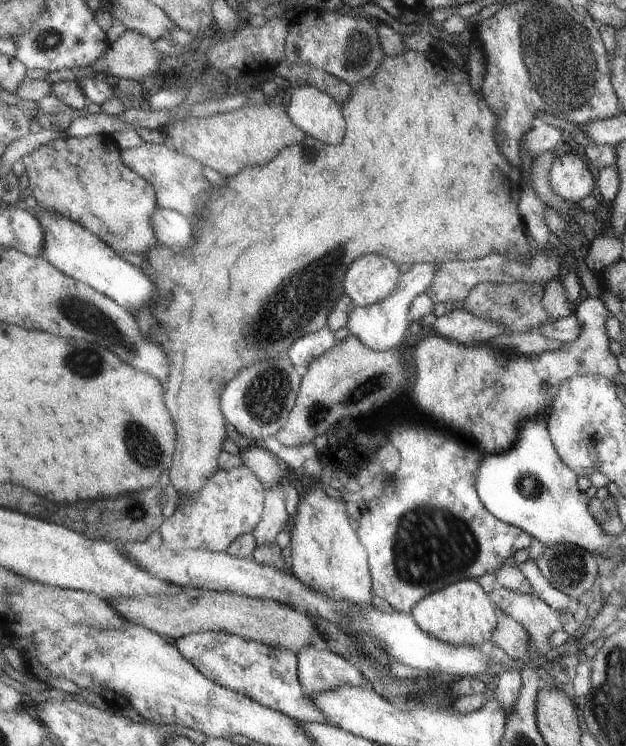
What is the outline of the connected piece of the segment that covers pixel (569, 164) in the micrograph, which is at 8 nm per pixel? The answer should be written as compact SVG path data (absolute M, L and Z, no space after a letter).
M575 154L559 156L551 166L549 180L557 196L577 206L597 192L597 176L591 166Z

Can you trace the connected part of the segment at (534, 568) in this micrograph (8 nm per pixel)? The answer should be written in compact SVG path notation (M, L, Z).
M529 560L529 562L525 562L525 564L521 564L523 566L523 570L525 570L525 576L529 578L529 582L533 584L533 596L537 596L537 598L541 598L541 600L545 600L549 606L553 606L555 610L559 610L559 612L565 612L565 608L569 606L569 602L571 602L571 596L567 594L567 592L563 592L563 590L559 590L549 578L545 578L543 576L543 572L541 572L541 568L539 568L539 564L535 562L535 560Z

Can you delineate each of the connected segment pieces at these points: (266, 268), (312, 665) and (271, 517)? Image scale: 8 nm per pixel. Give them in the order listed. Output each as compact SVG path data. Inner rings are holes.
M405 52L401 56L385 56L381 66L377 68L375 76L359 82L353 88L351 98L343 104L343 114L347 118L347 136L341 144L329 146L313 136L307 136L307 140L299 144L291 144L281 150L281 154L271 160L271 164L265 164L261 168L249 168L243 172L243 176L233 176L227 186L217 188L215 200L211 200L209 212L195 222L199 224L197 230L197 244L193 244L185 254L177 254L165 244L157 244L155 252L147 258L149 264L143 268L159 286L165 290L165 302L151 310L143 310L141 314L135 312L139 318L139 324L143 330L157 342L167 348L169 358L171 358L171 380L167 382L167 408L171 410L175 424L177 424L177 452L175 460L171 464L171 482L179 494L197 494L203 490L203 486L219 472L219 454L223 452L223 442L227 438L227 416L221 408L223 400L223 390L227 384L237 376L243 366L251 366L253 362L259 360L277 360L283 356L283 352L289 352L291 346L311 334L319 332L329 324L329 316L339 302L339 298L345 294L343 292L343 278L345 270L351 268L351 262L357 260L363 254L377 252L383 254L391 260L395 260L399 266L409 264L411 268L417 264L443 264L443 262L453 262L453 260L481 260L491 254L501 254L511 260L531 260L535 252L529 248L529 238L527 238L527 228L519 210L521 196L525 190L525 182L521 180L521 168L511 164L511 160L501 152L501 144L497 142L497 114L491 110L487 100L483 100L481 92L475 92L471 86L471 76L465 70L447 70L441 64L431 62L427 56L417 54L417 52Z
M315 640L311 648L305 648L299 652L299 680L303 690L309 696L317 696L323 692L333 692L341 688L371 688L371 682L363 676L363 672L355 666L355 660L347 660L335 652L331 652L327 646L321 646L319 640Z
M283 478L279 484L267 488L267 502L265 502L267 510L265 510L263 522L253 532L257 536L259 546L275 542L275 538L281 534L281 530L287 528L289 512L285 508L285 486L287 486L287 478Z

